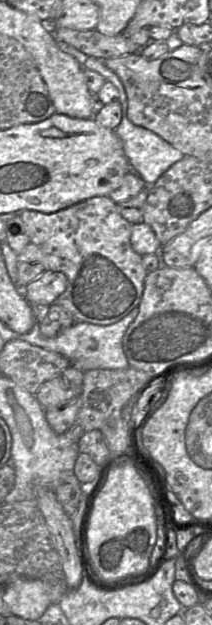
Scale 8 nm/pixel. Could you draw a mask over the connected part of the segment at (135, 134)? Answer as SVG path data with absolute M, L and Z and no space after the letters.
M87 57L83 68L100 73L118 89L119 102L122 107L122 119L119 126L115 129L115 133L123 143L125 154L131 164L131 169L144 180L146 185L153 185L173 164L180 161L185 155L153 131L137 126L129 120L127 116L128 99L124 85L118 75L108 68L103 60L106 59Z

